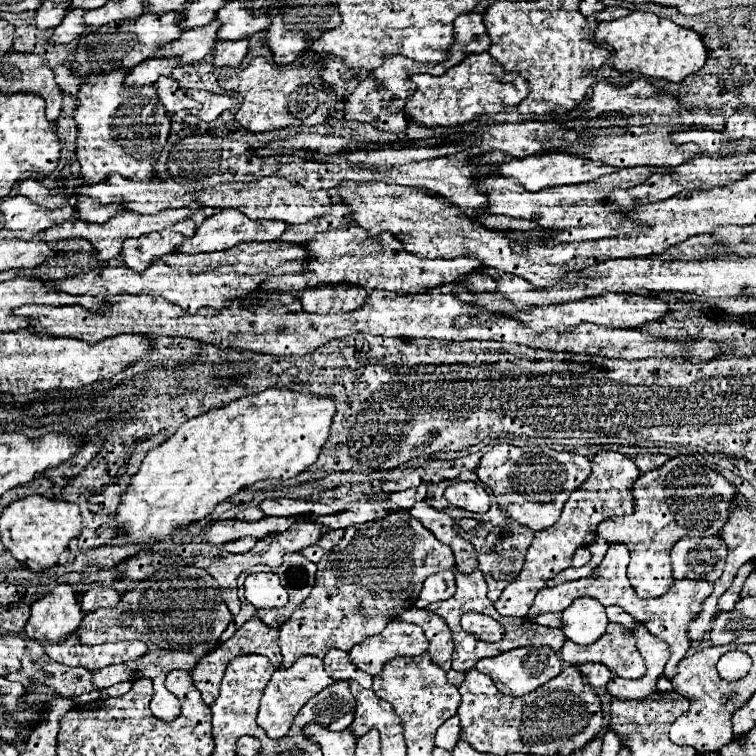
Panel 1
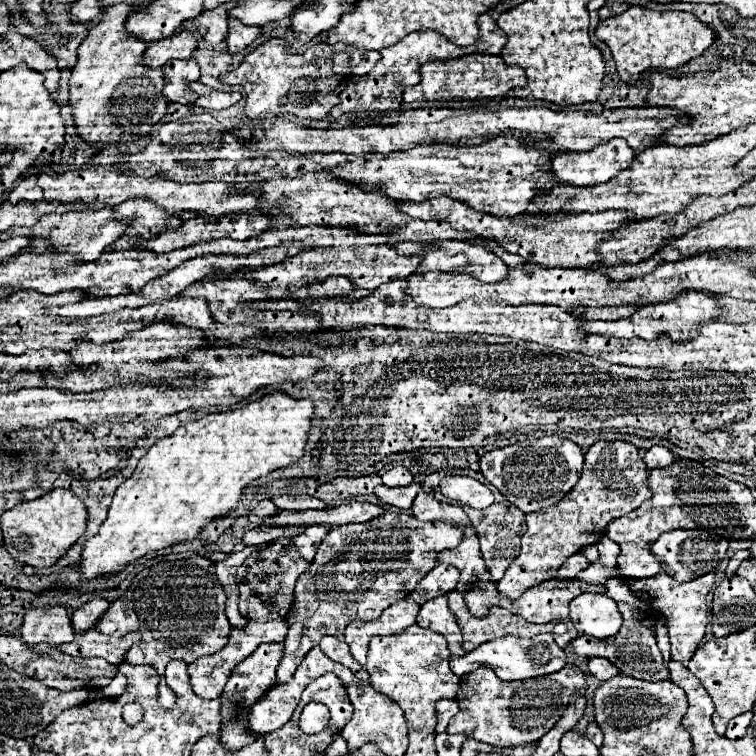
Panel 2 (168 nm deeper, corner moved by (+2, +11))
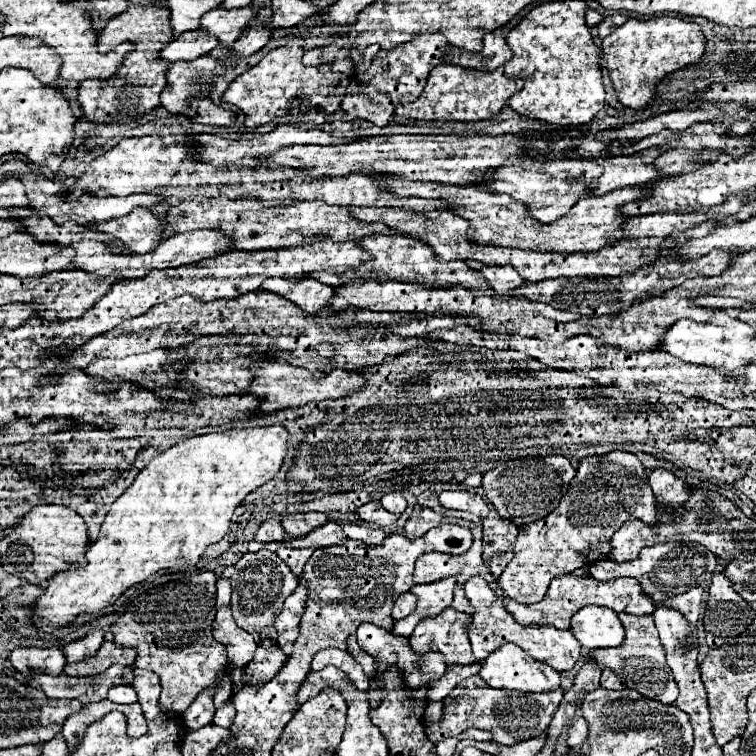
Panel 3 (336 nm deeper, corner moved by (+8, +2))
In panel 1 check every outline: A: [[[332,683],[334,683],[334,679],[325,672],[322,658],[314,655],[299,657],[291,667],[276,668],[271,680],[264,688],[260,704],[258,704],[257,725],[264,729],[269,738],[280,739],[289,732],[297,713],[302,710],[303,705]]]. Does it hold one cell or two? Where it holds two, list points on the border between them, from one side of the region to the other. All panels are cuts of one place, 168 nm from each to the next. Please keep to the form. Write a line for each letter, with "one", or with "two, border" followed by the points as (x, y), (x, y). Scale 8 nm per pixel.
A: one

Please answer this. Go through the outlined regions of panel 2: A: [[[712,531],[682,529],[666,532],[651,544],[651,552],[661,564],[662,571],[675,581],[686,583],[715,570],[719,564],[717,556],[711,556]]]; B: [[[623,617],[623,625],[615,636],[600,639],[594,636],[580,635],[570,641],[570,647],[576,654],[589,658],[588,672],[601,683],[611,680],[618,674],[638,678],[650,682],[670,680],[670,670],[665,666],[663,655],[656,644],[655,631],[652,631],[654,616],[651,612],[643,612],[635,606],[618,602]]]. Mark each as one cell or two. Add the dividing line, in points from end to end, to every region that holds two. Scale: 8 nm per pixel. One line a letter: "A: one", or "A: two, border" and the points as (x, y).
A: one
B: two, border (589, 659), (593, 656), (605, 657), (620, 672)

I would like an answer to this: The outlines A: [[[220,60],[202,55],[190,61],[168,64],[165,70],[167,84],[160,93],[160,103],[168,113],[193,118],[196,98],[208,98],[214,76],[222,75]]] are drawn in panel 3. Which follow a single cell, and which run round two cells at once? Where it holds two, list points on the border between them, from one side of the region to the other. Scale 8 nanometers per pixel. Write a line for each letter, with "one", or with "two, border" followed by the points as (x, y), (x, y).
A: one

